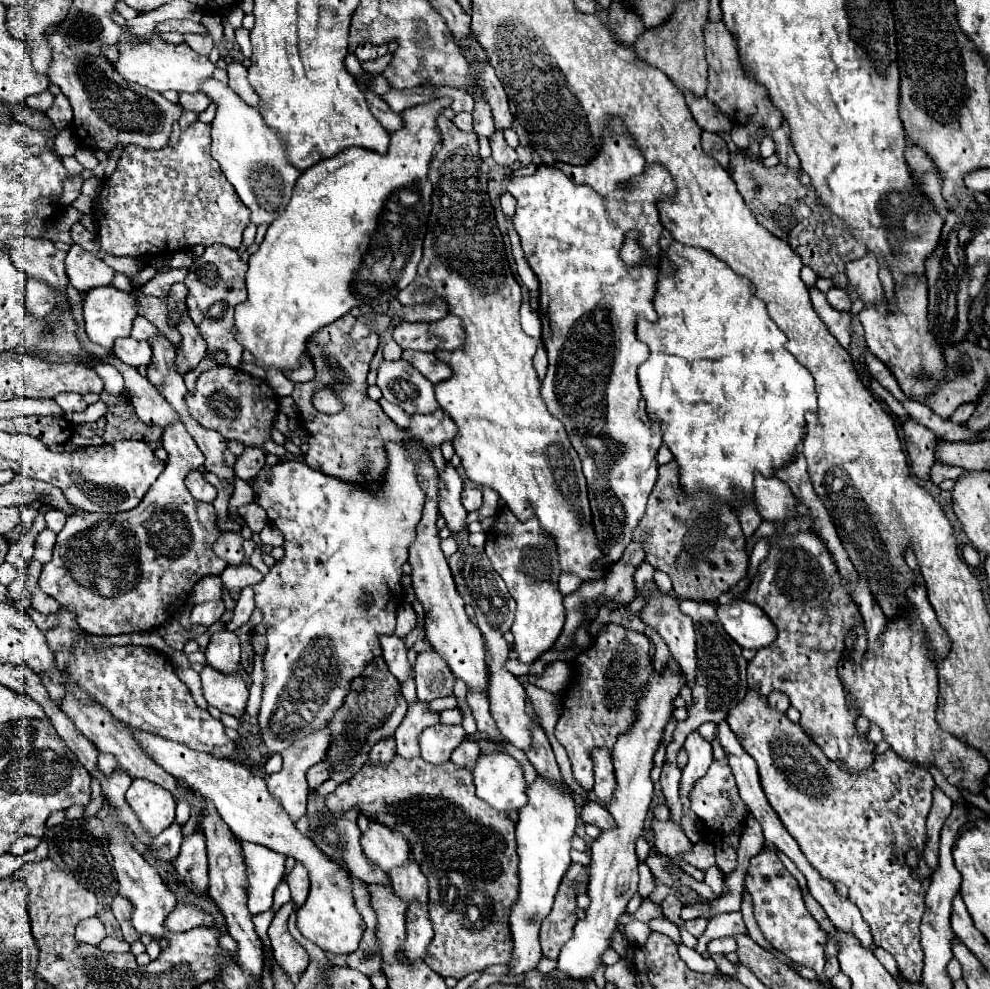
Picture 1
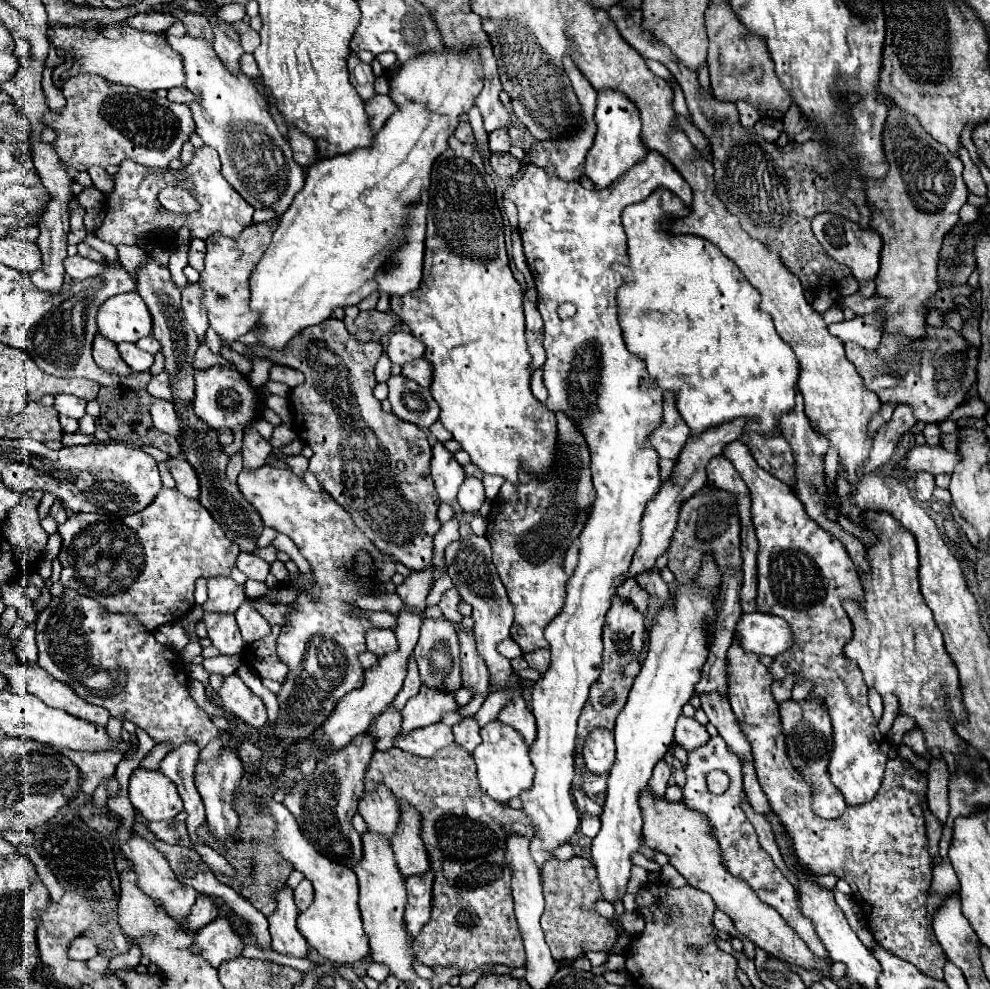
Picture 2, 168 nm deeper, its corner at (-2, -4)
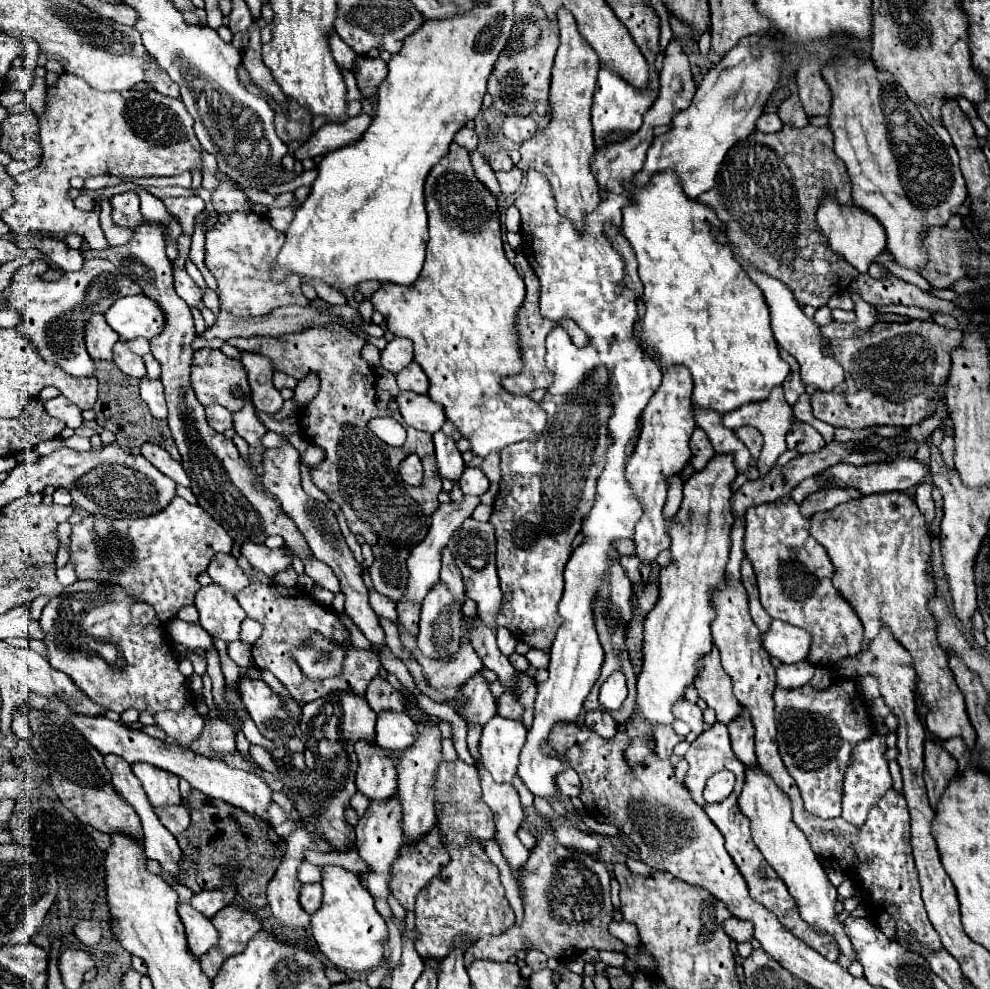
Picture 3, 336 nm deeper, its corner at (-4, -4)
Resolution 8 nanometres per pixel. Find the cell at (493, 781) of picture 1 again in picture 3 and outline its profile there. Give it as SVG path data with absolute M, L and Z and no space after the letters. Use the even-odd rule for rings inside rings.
M495 715L485 723L479 749L483 767L495 781L511 783L511 779L517 775L519 751L525 745L525 735L525 727L513 719Z

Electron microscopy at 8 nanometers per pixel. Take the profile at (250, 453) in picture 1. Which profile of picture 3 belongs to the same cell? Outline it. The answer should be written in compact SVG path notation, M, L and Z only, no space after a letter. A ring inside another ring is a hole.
M253 403L245 405L245 409L241 409L241 413L233 413L233 429L237 435L241 435L251 447L259 447L259 439L267 433L265 425L261 423L261 419L257 417L257 409L253 407Z

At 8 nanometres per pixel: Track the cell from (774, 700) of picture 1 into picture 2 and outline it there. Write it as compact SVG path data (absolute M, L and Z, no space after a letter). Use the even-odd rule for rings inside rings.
M787 677L787 679L775 681L775 683L771 685L773 697L775 697L775 701L777 701L779 705L781 705L783 701L789 701L789 699L791 699L791 689L793 689L793 685L795 685L795 677Z

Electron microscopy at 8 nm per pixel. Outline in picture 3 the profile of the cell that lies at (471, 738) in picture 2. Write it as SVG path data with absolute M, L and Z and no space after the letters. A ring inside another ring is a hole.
M475 673L467 683L465 683L465 697L467 703L457 711L465 721L475 721L485 725L495 713L495 697L489 693L489 683L483 677L483 673Z

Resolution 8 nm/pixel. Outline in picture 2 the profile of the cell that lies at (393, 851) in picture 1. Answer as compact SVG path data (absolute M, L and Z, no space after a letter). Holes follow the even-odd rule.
M385 787L365 795L359 801L359 813L365 819L369 833L375 833L389 843L393 841L399 827L399 807L395 797Z

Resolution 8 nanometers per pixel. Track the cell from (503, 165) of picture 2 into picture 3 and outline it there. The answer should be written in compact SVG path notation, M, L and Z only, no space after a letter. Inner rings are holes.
M513 167L511 171L507 171L507 173L497 173L497 181L499 181L499 185L501 185L501 191L505 193L505 195L513 195L517 189L519 189L519 183L521 183L521 171L517 169L517 167Z

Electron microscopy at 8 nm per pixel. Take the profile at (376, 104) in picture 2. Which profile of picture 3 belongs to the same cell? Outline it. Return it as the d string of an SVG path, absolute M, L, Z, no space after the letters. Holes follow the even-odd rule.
M365 113L353 119L347 119L345 123L327 123L313 137L309 137L299 149L295 149L293 157L297 161L313 159L317 155L325 155L327 151L351 145L365 133L369 123L371 123L371 117Z

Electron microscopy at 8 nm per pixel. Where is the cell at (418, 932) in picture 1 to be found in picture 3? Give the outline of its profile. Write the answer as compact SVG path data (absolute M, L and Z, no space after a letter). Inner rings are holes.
M437 825L413 845L413 849L401 849L397 855L397 861L393 861L393 877L389 879L389 889L395 895L395 899L405 907L405 909L415 909L415 895L441 871L441 863L449 863L449 853L445 849L445 841L441 841L441 831Z

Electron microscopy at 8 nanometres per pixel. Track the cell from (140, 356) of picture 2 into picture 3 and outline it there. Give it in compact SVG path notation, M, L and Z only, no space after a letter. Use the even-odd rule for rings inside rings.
M117 341L117 345L113 347L113 363L129 377L135 379L143 379L145 377L145 363L139 355L131 353L129 347L121 341Z

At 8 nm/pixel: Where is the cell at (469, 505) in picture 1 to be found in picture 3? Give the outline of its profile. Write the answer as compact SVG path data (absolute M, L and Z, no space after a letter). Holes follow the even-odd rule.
M465 469L459 485L463 489L465 495L483 495L489 489L489 479L485 477L485 473L481 473L481 469Z

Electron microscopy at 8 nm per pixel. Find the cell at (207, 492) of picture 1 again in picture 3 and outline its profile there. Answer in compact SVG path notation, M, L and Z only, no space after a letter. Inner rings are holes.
M145 443L145 445L141 445L141 455L149 463L153 463L161 473L165 473L167 477L171 477L177 485L189 487L187 473L183 471L183 467L165 449L161 449L159 445L153 445L153 443Z

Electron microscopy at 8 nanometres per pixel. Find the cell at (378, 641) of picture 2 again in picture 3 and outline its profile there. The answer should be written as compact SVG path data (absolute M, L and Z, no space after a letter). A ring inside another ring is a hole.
M283 437L281 447L265 449L261 453L261 457L263 457L263 461L261 461L261 465L263 465L261 481L263 481L265 489L279 499L283 511L295 521L295 525L299 527L303 537L309 541L309 547L311 547L313 555L319 561L323 561L325 565L329 565L333 569L333 573L337 573L337 579L341 583L341 593L345 595L345 613L353 619L353 623L365 633L365 637L373 645L385 645L385 633L383 633L383 627L379 625L379 617L375 615L375 611L371 609L371 605L367 601L367 587L365 587L363 577L361 577L363 569L355 561L351 549L347 547L347 543L345 543L345 539L339 531L339 523L335 519L335 513L331 509L327 509L325 503L319 503L319 501L311 499L301 487L297 449Z

